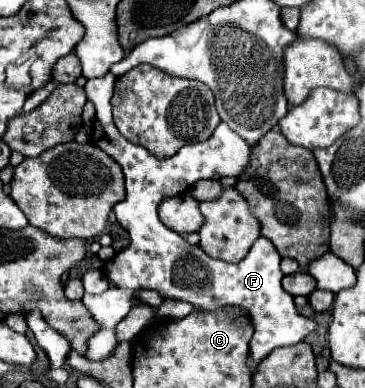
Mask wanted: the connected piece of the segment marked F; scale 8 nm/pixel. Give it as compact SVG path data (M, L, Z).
M110 73L98 79L88 79L84 91L88 95L88 101L92 101L96 107L92 141L122 167L126 177L126 199L114 205L114 215L118 223L128 231L130 247L120 251L104 265L106 277L110 279L110 283L114 283L114 287L110 287L100 296L85 293L82 297L82 302L98 323L98 331L88 339L86 359L102 361L114 353L114 349L118 347L116 325L129 313L133 306L130 301L134 299L134 293L138 289L154 289L162 297L188 301L204 311L214 311L226 305L242 307L244 311L248 311L254 327L250 349L250 357L254 361L262 361L276 347L294 345L302 341L308 333L316 329L316 323L312 319L302 317L296 309L294 297L282 289L282 257L266 237L258 237L240 263L226 263L206 255L198 245L190 245L182 235L164 227L164 223L158 219L158 205L162 203L162 199L184 193L200 179L240 175L248 165L250 145L242 141L240 135L236 135L222 121L206 141L186 145L176 155L158 159L146 147L124 139L124 135L114 127L110 109L114 81L116 77Z

